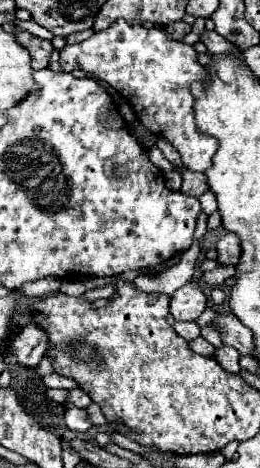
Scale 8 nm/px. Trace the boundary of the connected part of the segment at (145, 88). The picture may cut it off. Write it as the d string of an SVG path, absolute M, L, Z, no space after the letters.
M123 20L113 22L107 30L95 32L89 40L79 42L79 44L65 44L61 50L61 68L63 72L71 73L73 70L85 70L93 74L95 78L107 82L113 86L119 94L129 94L129 103L132 105L135 114L147 126L153 134L159 134L167 138L175 150L181 154L185 168L195 170L195 172L205 172L207 166L211 166L211 158L219 146L215 138L199 132L195 126L195 114L193 114L193 104L195 98L189 92L189 84L195 80L207 78L207 70L197 62L197 52L191 44L183 44L177 40L171 40L165 36L161 28L143 28L143 26L129 26Z

